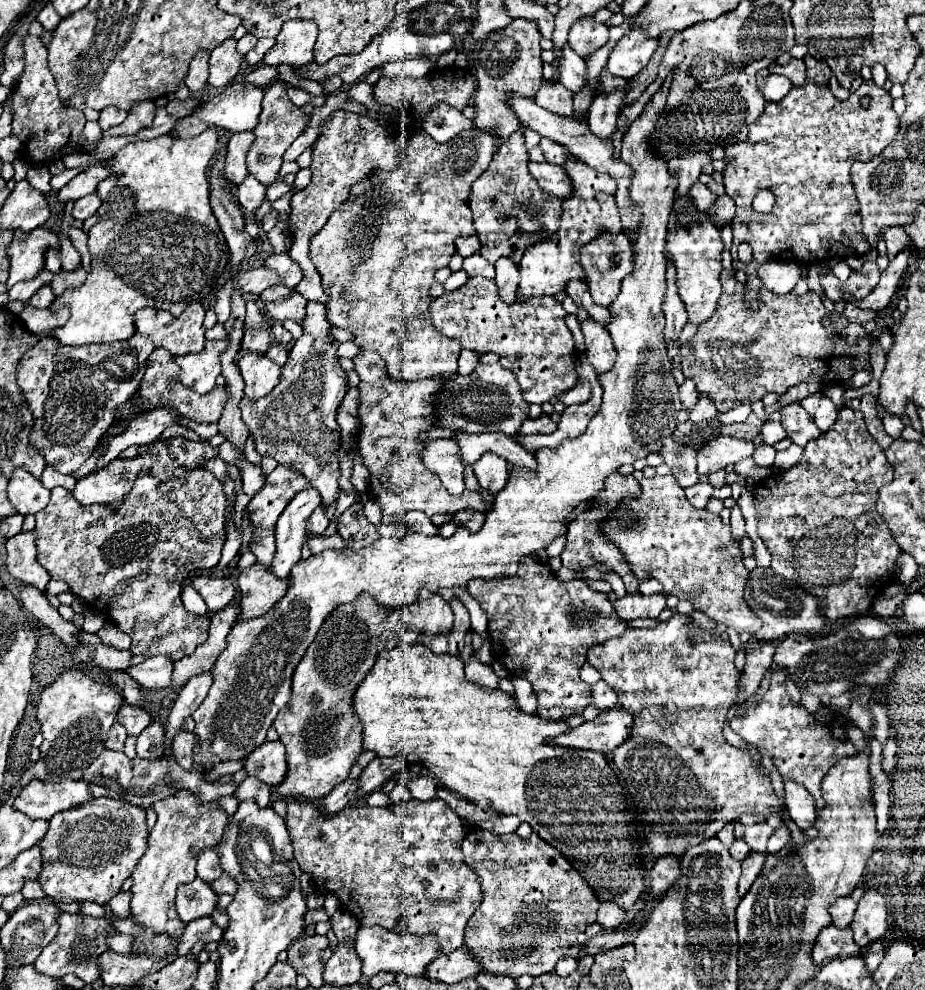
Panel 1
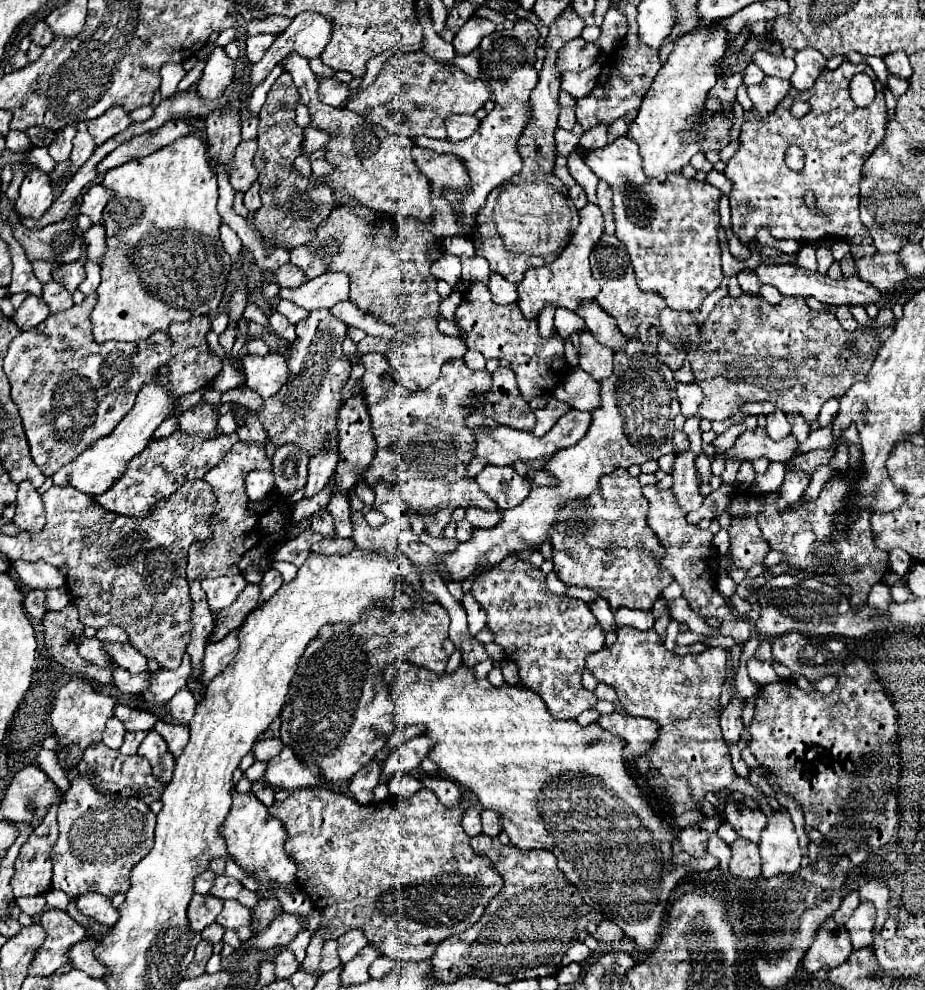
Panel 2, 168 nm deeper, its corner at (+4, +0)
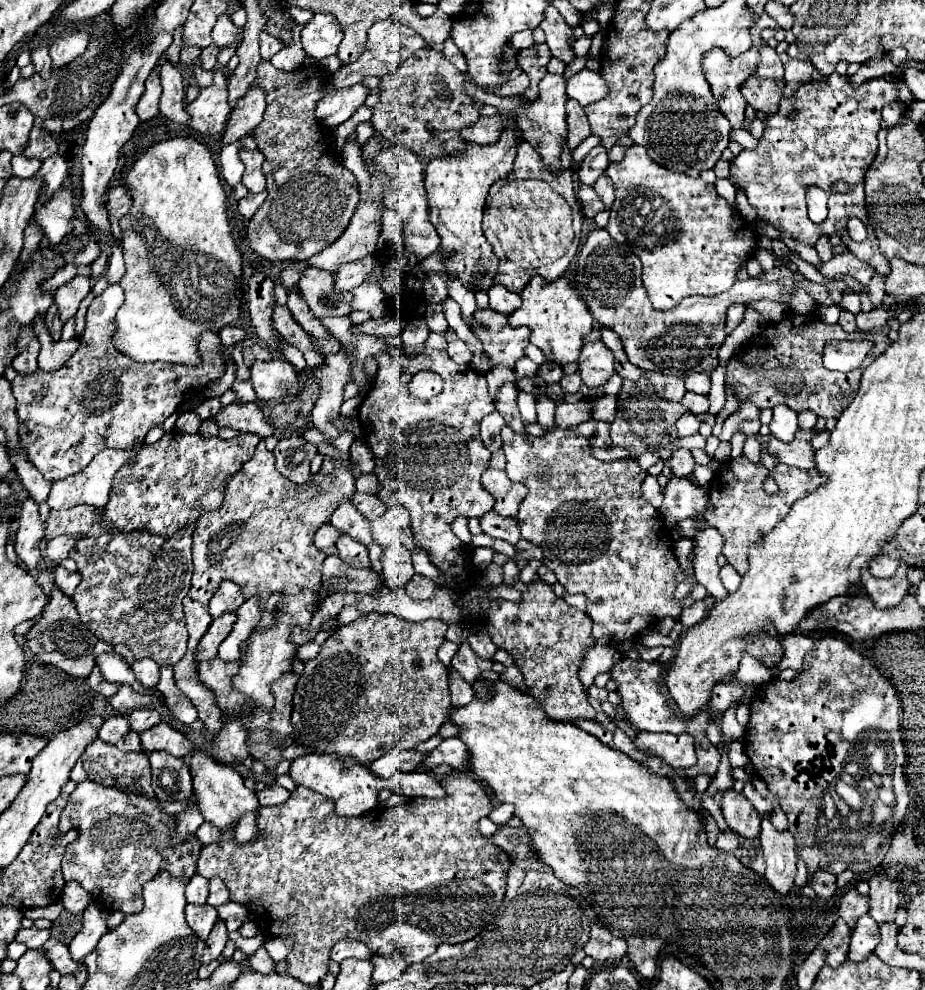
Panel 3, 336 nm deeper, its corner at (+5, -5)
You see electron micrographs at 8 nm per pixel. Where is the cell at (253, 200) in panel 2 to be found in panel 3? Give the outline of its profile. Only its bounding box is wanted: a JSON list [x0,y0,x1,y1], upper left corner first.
[238,191,266,219]

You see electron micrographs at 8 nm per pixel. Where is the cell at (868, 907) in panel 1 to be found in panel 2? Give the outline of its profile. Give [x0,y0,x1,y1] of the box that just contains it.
[845,902,875,950]

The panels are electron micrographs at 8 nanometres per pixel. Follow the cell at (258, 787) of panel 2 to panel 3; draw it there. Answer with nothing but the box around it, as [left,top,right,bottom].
[258,785,290,807]

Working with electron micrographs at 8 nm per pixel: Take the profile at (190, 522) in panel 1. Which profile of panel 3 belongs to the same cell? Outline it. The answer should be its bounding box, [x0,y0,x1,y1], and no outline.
[44,505,196,665]

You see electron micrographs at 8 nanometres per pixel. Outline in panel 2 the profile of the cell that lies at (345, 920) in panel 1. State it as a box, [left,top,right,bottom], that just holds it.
[337,930,367,964]

